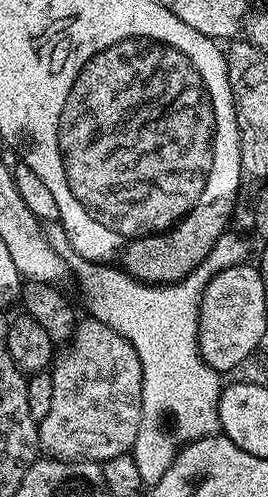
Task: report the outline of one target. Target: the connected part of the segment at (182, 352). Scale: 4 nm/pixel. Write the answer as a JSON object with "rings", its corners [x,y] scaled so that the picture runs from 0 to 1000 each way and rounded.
{"rings":[[[168,449],[160,461],[187,495],[201,495],[201,511],[239,517],[257,549],[276,563],[284,555],[302,584],[328,594],[328,612],[343,618],[340,634],[388,652],[410,654],[429,668],[455,672],[455,680],[470,680],[500,696],[500,704],[515,712],[515,728],[530,728],[530,801],[541,823],[616,821],[657,843],[657,877],[672,889],[810,875],[821,869],[813,809],[821,807],[828,757],[754,720],[739,696],[739,640],[746,638],[754,592],[769,584],[784,559],[810,547],[929,521],[925,491],[896,477],[907,473],[881,463],[840,465],[836,473],[813,479],[813,487],[799,487],[776,517],[701,555],[683,555],[675,563],[646,563],[634,571],[556,571],[511,563],[504,555],[489,555],[481,547],[466,547],[429,529],[325,523],[295,515],[261,495],[261,479],[224,449]]]}

